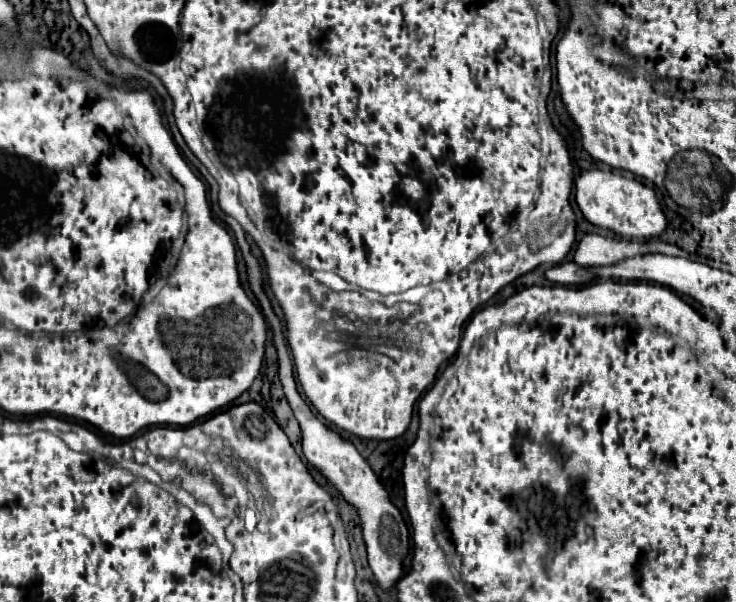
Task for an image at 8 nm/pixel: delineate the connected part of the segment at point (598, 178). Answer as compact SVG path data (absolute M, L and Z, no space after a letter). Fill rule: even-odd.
M583 170L575 178L575 202L591 224L613 230L615 234L621 234L625 238L649 240L659 236L667 226L667 220L659 206L655 190L637 180L625 178L619 172Z

